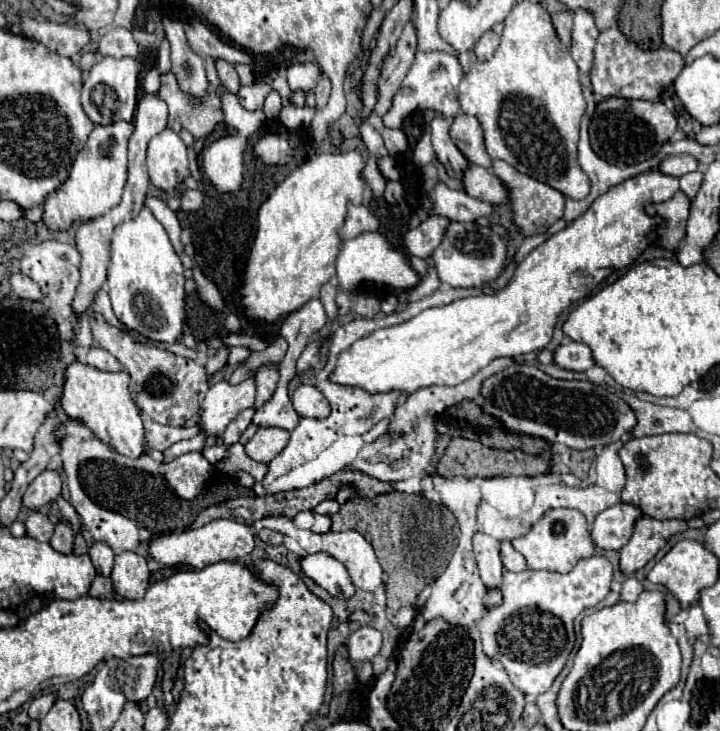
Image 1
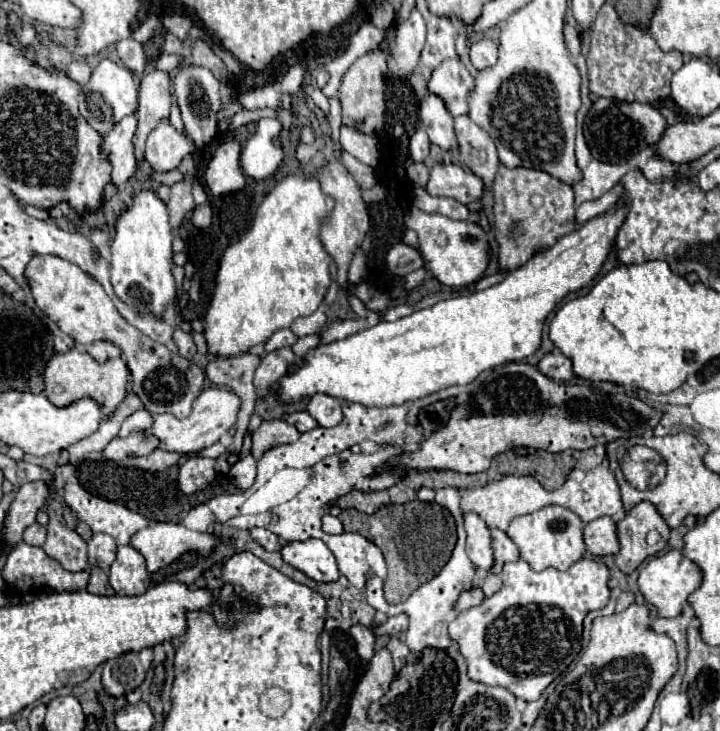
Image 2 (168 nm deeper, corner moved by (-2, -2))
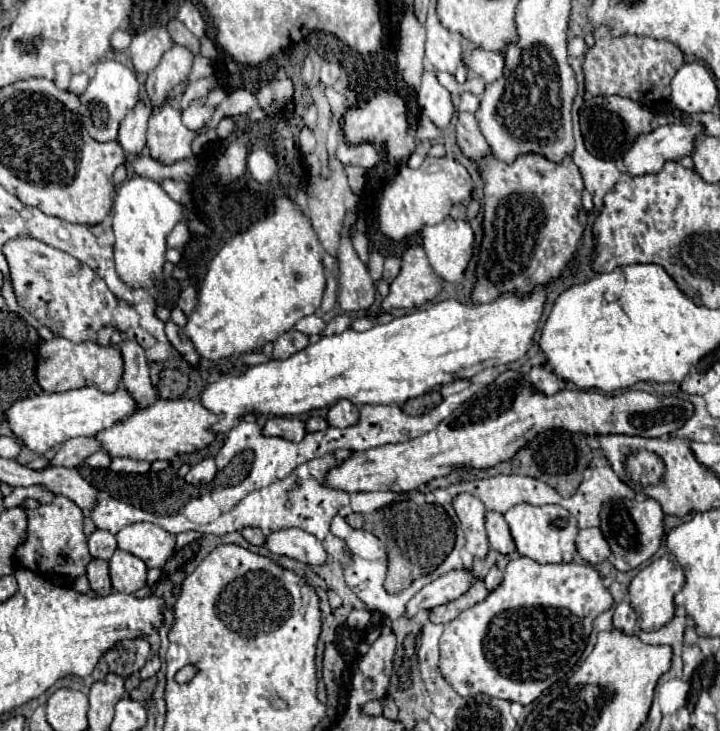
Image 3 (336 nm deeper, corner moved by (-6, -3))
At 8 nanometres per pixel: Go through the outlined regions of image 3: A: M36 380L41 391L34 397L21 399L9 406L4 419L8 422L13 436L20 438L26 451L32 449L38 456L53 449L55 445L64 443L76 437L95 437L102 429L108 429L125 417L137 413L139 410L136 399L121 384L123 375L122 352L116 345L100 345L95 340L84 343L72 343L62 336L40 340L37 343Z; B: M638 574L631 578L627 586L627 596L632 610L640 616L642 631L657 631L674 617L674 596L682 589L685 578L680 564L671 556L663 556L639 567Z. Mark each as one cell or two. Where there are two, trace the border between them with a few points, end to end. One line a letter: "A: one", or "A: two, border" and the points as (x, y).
A: two, border (120, 383), (112, 392), (105, 392), (91, 385), (70, 388), (60, 392), (41, 391)
B: one

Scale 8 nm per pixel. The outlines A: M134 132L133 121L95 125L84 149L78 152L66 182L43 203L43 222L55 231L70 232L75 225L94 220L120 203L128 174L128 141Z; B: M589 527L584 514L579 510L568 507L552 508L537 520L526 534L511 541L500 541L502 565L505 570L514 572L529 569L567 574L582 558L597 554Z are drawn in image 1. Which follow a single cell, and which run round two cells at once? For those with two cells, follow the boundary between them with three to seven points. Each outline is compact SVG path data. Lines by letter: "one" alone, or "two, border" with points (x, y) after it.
A: one
B: two, border (511, 541), (511, 545), (525, 560), (527, 568)

